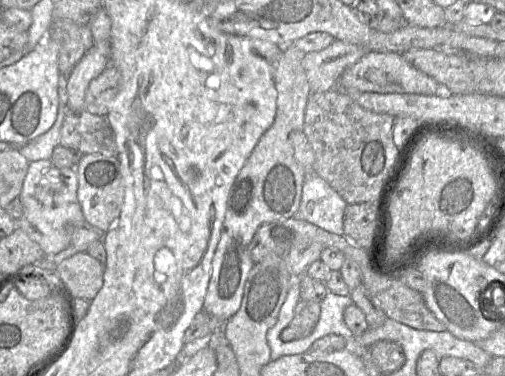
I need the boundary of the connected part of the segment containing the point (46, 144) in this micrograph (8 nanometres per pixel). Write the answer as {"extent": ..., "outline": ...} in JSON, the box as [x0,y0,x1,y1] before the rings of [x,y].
{"extent":[17,75,69,163],"outline":[[[60,75],[58,82],[60,105],[53,126],[46,133],[17,148],[29,163],[38,160],[50,160],[54,148],[60,144],[61,128],[64,117],[69,111],[67,108],[67,81],[68,76]]]}

